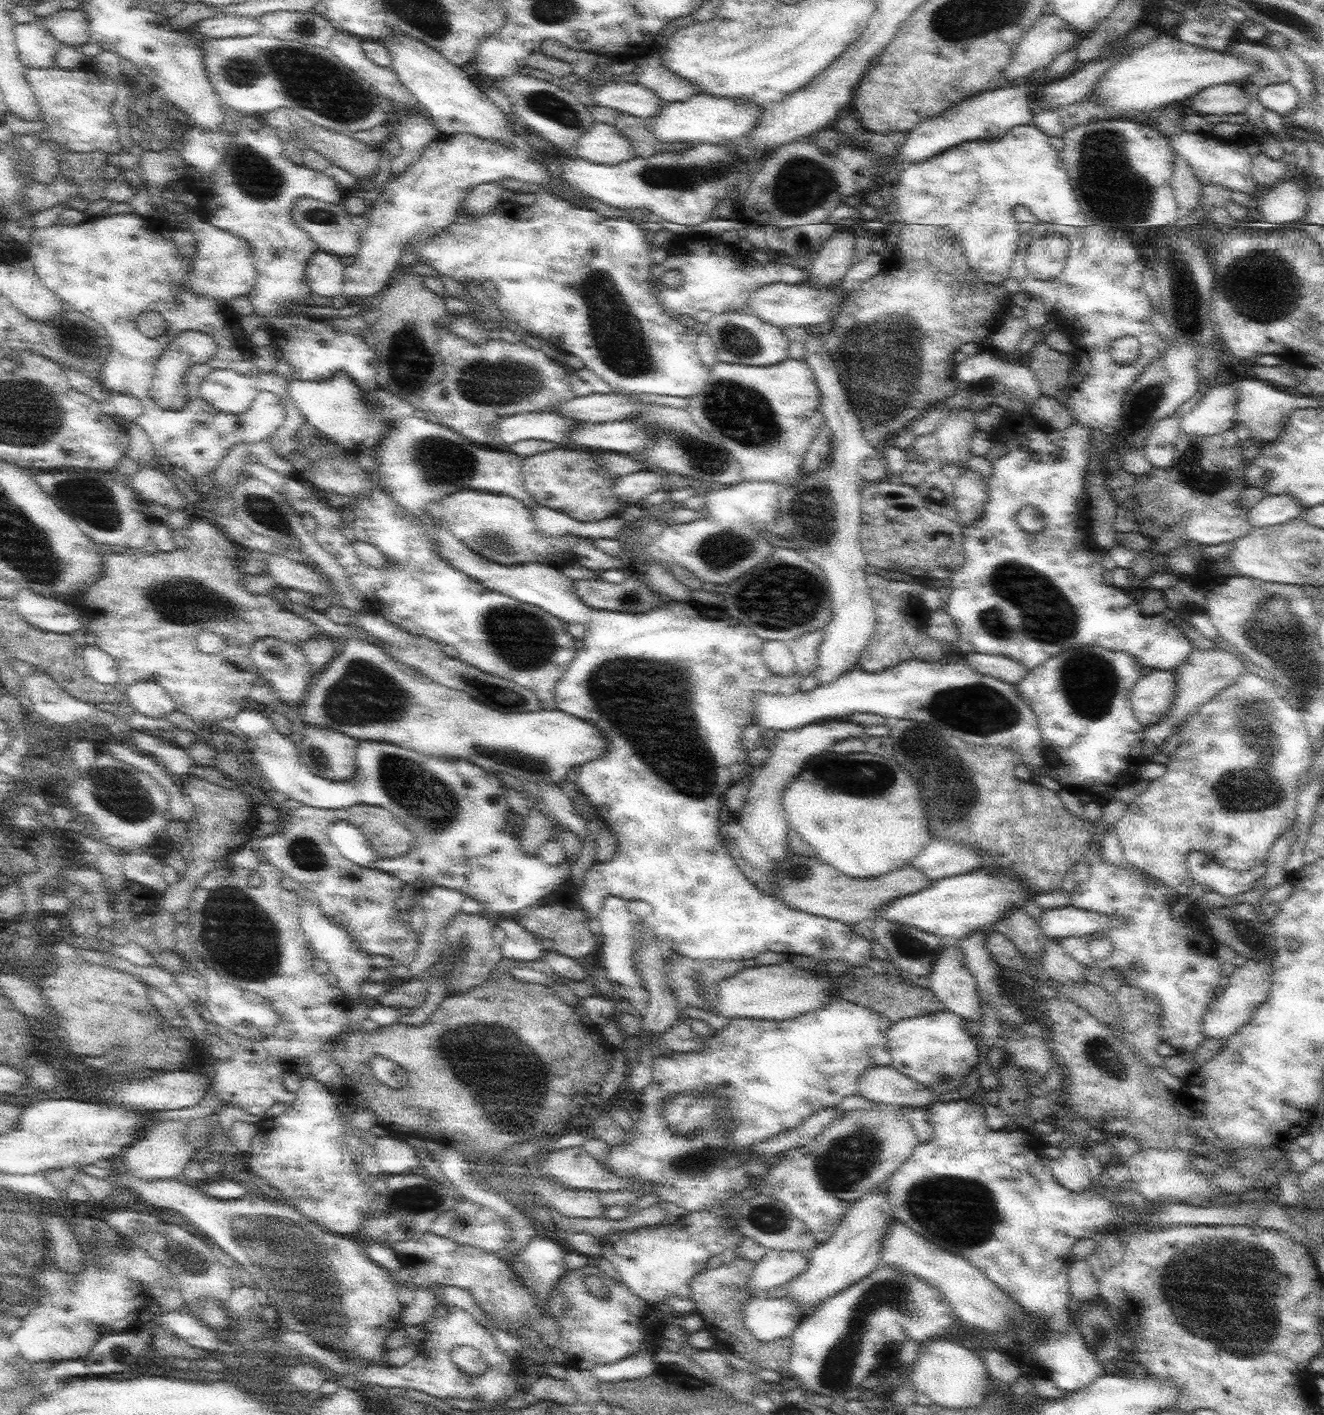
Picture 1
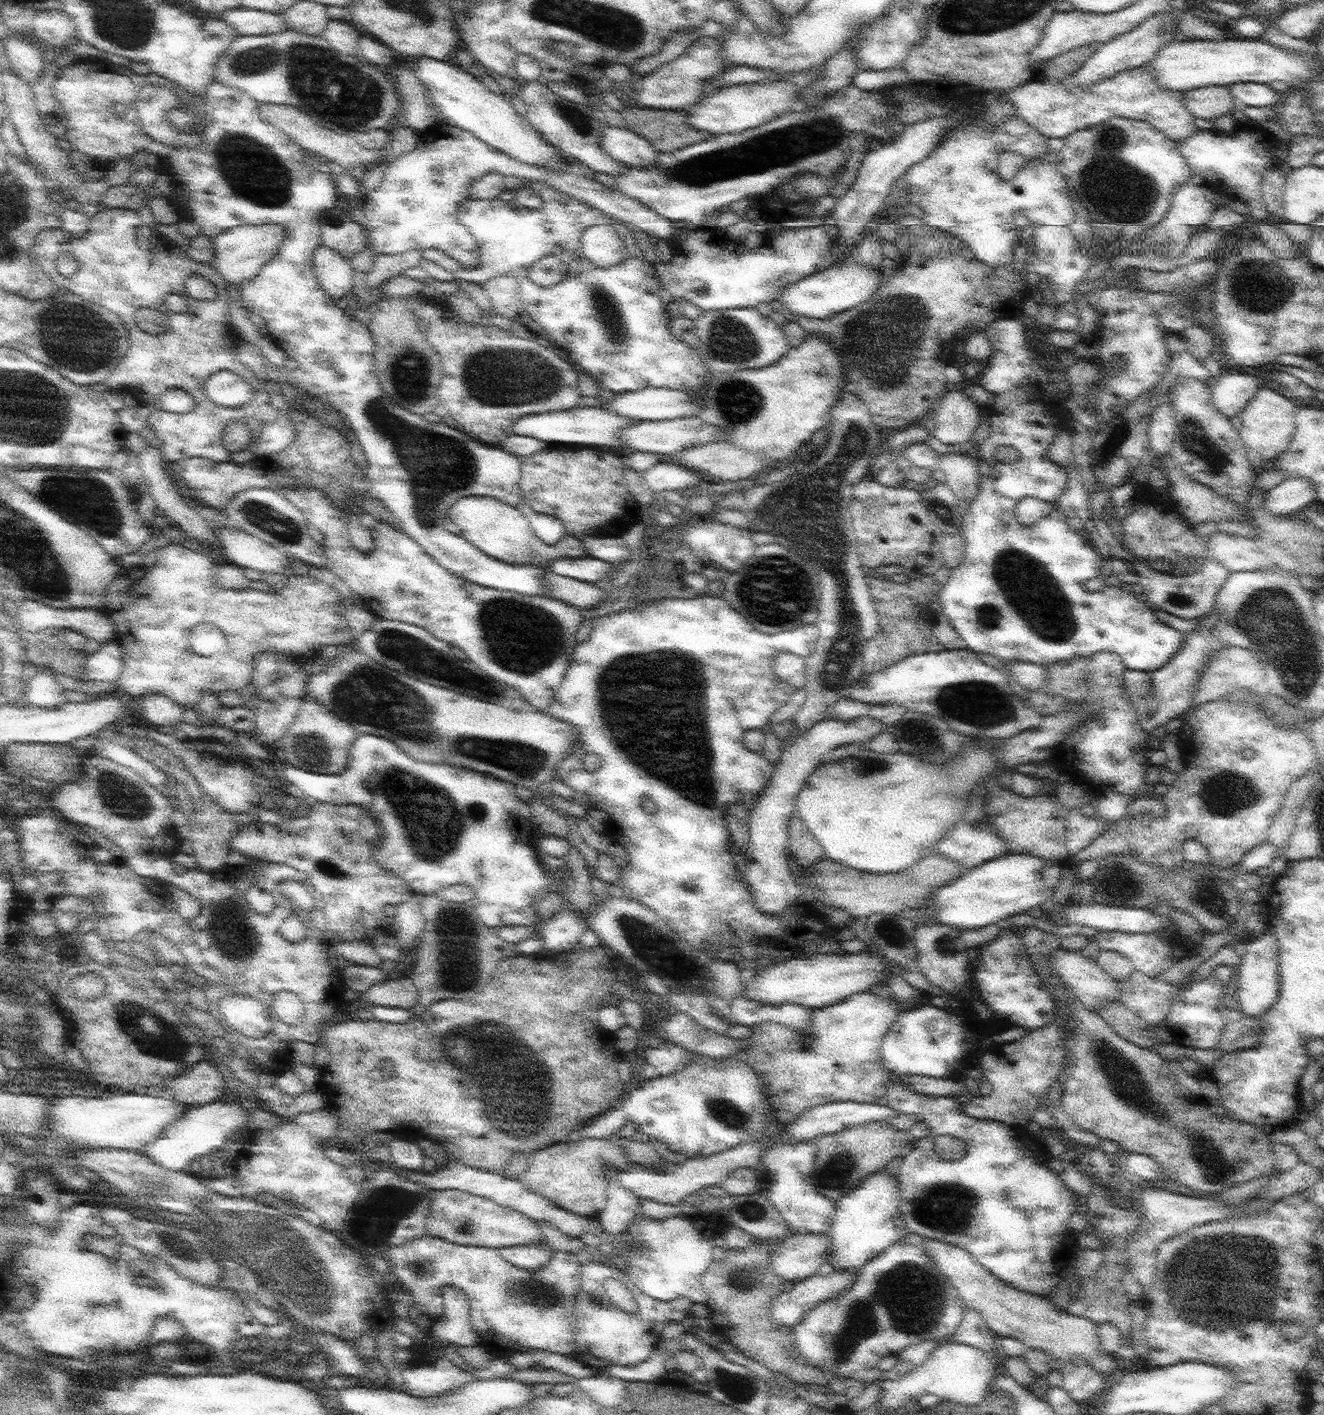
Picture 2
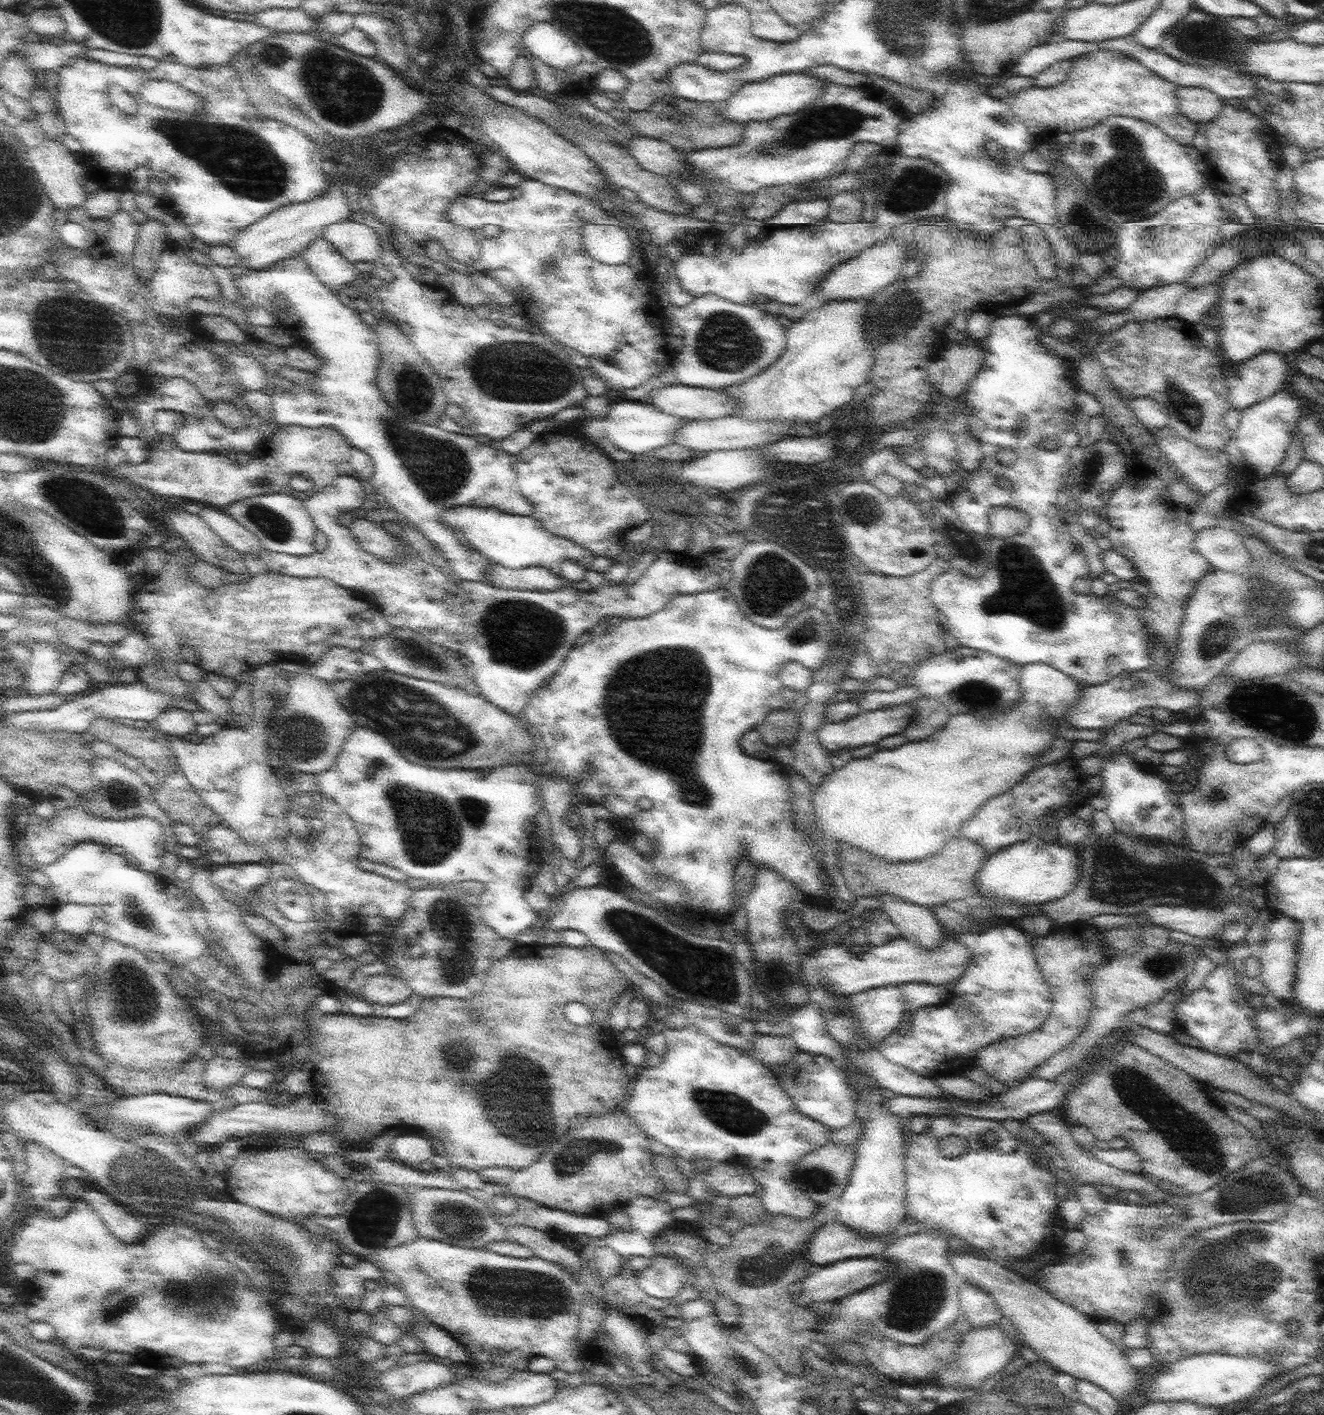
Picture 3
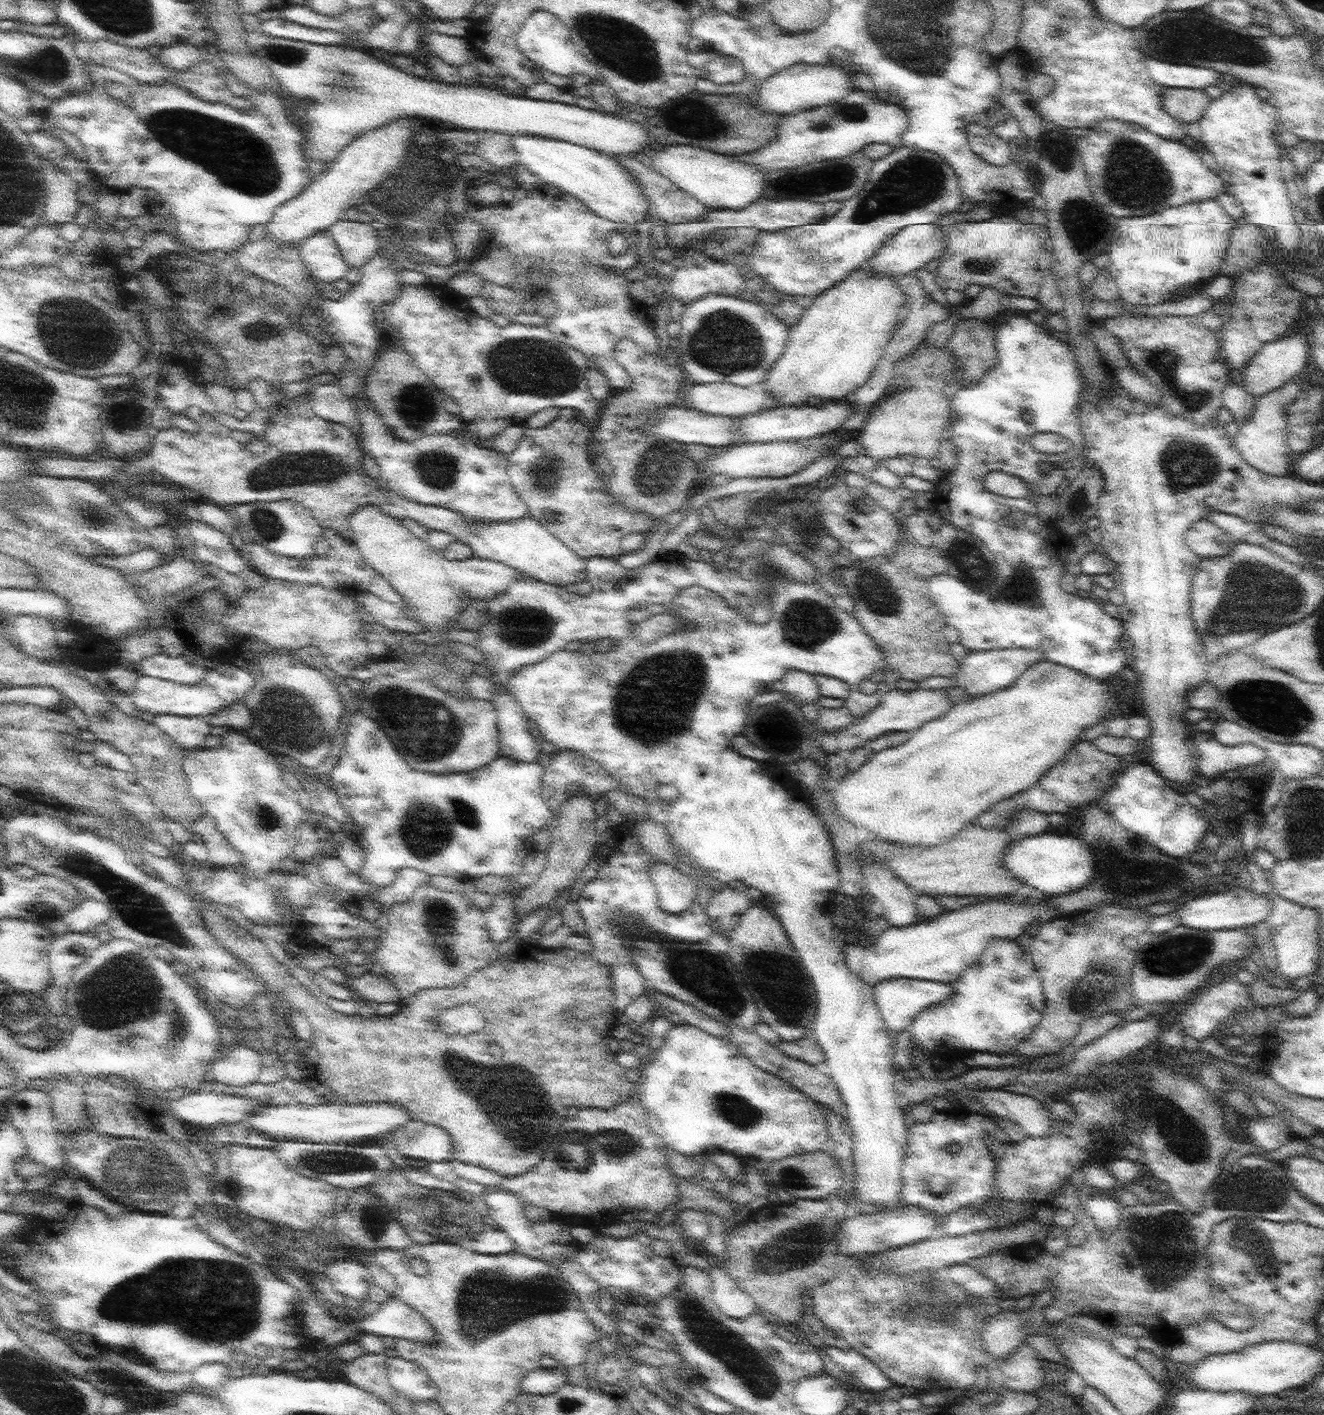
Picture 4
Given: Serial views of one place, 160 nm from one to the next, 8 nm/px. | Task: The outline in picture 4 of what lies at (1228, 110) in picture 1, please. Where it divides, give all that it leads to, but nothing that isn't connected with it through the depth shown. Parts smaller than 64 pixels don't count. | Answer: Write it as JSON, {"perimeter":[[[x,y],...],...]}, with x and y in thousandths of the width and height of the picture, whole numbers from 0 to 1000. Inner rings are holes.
{"perimeter":[[[880,61],[878,64],[879,78],[893,86],[905,86],[915,70],[909,63]]]}

